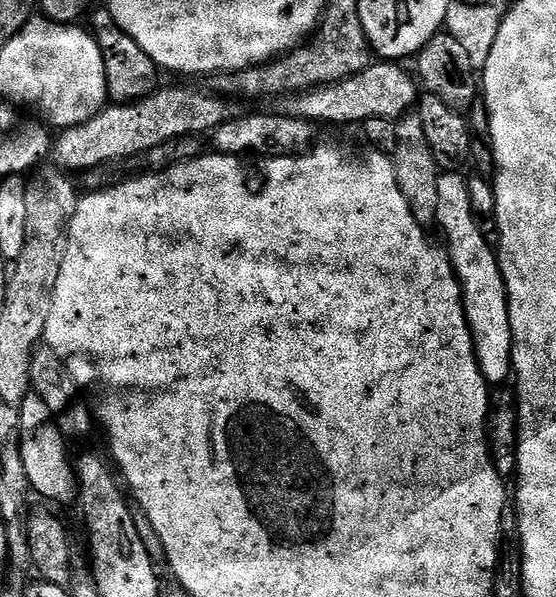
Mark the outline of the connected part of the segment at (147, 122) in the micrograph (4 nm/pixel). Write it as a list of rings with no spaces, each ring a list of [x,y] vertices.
[[[171,86],[168,90],[156,89],[154,94],[142,98],[139,102],[124,102],[111,104],[76,126],[68,126],[63,134],[54,139],[53,158],[58,165],[68,172],[82,172],[101,164],[105,160],[121,160],[129,156],[137,156],[141,152],[149,152],[149,148],[157,148],[157,144],[165,144],[174,138],[184,138],[190,134],[207,136],[234,118],[240,118],[245,112],[242,101],[232,100],[222,93],[206,94],[203,90],[190,90],[187,86]]]

